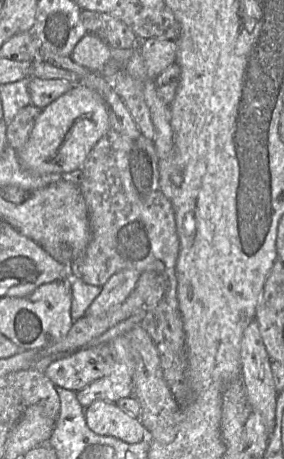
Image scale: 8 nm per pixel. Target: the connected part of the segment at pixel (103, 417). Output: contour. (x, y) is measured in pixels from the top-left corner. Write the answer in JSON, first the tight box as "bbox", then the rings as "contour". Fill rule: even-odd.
{"bbox":[85,400,147,443],"contour":[[[97,400],[85,408],[88,427],[96,434],[138,443],[146,438],[147,431],[138,417],[123,411],[115,403]]]}

